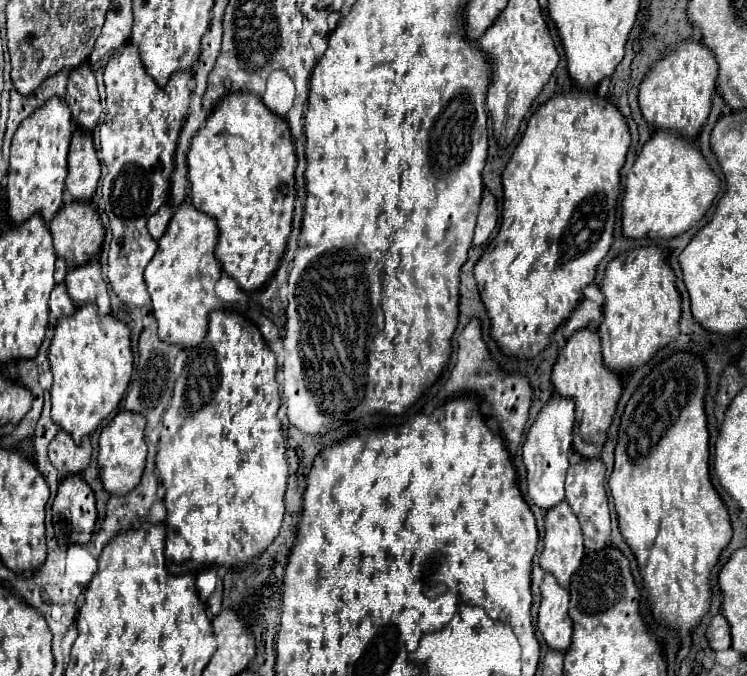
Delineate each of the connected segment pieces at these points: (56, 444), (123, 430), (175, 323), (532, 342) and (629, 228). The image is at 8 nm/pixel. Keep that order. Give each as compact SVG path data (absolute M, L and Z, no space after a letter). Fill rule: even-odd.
M60 429L48 445L48 457L64 477L70 473L82 473L92 457L90 437L84 437L80 443L76 443L72 437L68 437L68 433L64 433L64 429Z
M120 411L104 429L100 435L100 451L98 451L98 469L100 469L100 481L104 489L112 495L124 495L140 483L144 465L146 465L146 419L140 413Z
M182 203L176 209L164 237L158 241L158 251L144 271L144 281L146 281L148 293L152 297L152 313L156 313L158 337L162 341L182 345L184 349L200 345L200 341L204 339L204 335L208 331L208 315L214 309L228 307L228 303L218 299L214 293L214 285L222 277L222 267L220 267L218 259L214 257L216 235L218 235L218 227L216 227L216 221L212 217L194 209L194 205L190 205L190 203Z
M572 89L568 95L554 95L530 117L502 175L502 225L474 267L480 299L490 317L490 337L504 355L534 359L582 301L582 289L594 281L598 263L612 245L620 169L628 147L630 131L622 113L594 91Z
M658 131L650 137L650 141L642 147L634 165L630 167L624 181L624 197L622 197L622 235L628 239L672 239L686 233L690 227L698 225L706 211L710 209L714 197L718 195L720 181L710 171L706 159L702 157L696 141L684 141L682 137L668 135L666 131Z

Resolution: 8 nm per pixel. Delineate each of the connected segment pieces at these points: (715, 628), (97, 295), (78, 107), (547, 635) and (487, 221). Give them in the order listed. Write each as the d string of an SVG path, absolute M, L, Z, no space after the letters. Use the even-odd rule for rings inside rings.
M718 613L712 619L712 623L706 631L706 637L708 637L708 643L714 651L722 651L722 649L730 647L730 625L722 613Z
M92 257L88 263L70 269L66 275L66 287L76 305L96 303L102 315L110 313L108 285L102 277L102 267L98 257Z
M84 61L82 65L70 71L66 91L68 91L66 103L72 111L72 117L80 127L84 127L86 131L92 131L100 117L100 97L98 97L96 77L88 61Z
M548 573L544 575L544 581L540 585L540 595L542 601L538 613L538 629L550 649L566 651L572 641L572 621L568 617L570 595Z
M484 189L482 203L480 203L480 213L478 213L478 225L476 225L476 233L474 233L474 247L480 247L490 237L496 223L498 223L496 199L488 189Z

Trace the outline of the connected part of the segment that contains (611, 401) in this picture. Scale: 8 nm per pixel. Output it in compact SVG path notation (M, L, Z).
M590 329L576 331L566 347L560 351L558 361L552 369L552 387L554 393L574 401L576 421L572 429L572 447L584 459L598 459L606 441L606 431L616 413L618 399L622 395L622 383L616 373L608 373L600 361L600 337Z

